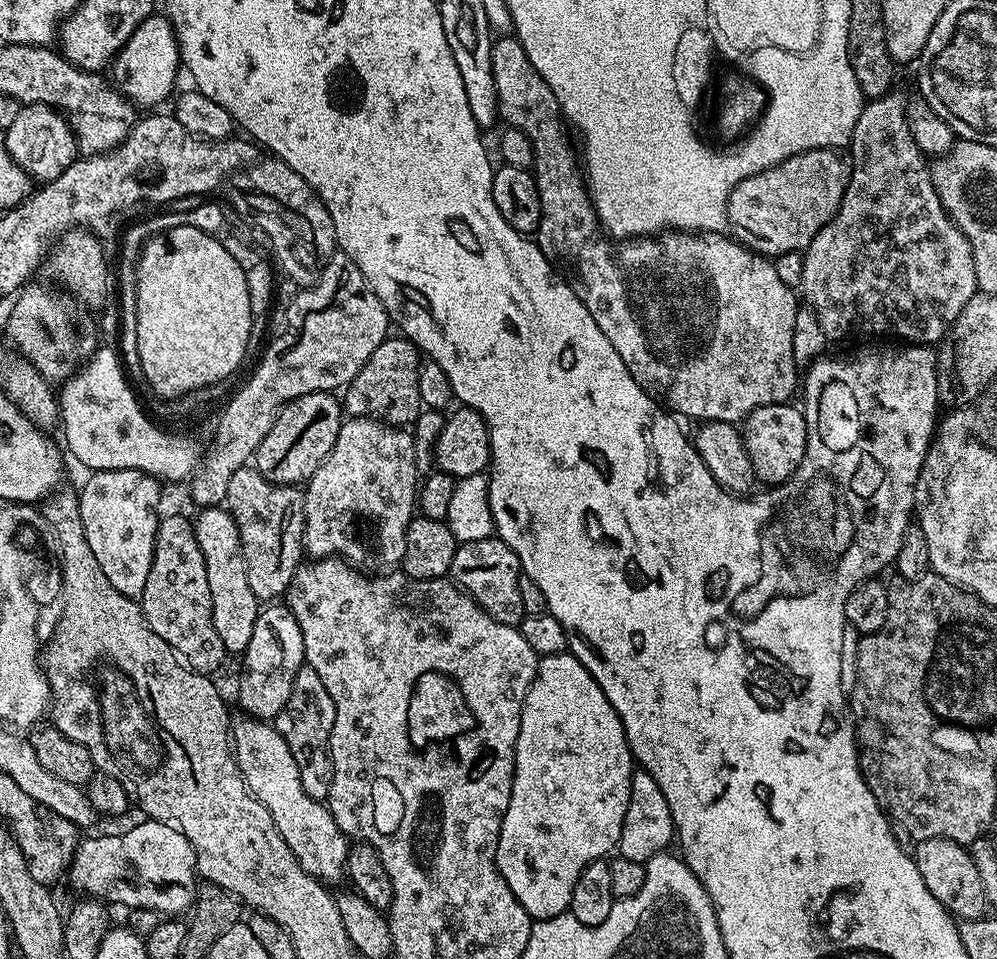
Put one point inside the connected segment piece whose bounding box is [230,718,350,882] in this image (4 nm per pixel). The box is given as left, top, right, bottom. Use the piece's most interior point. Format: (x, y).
(263, 759)

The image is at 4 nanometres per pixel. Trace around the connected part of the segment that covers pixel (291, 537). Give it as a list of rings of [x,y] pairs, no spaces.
[[[245,466],[234,470],[234,478],[230,478],[230,490],[228,491],[228,499],[226,507],[232,513],[234,522],[240,531],[240,541],[242,542],[242,554],[246,562],[246,578],[250,578],[250,590],[254,590],[256,599],[261,602],[276,602],[287,593],[290,582],[294,578],[297,568],[302,563],[302,553],[304,552],[304,494],[299,487],[291,484],[275,484],[266,478],[262,478],[262,474],[255,466]]]

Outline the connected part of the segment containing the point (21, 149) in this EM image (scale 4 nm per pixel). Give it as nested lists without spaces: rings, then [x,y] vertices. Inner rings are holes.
[[[50,104],[23,105],[18,110],[14,123],[7,128],[3,136],[10,158],[36,182],[58,178],[62,170],[69,168],[78,159],[76,135],[73,134],[72,127]]]

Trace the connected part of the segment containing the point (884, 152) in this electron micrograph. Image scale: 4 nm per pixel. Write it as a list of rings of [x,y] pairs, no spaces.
[[[889,90],[885,96],[869,99],[863,110],[858,114],[858,122],[852,131],[850,145],[848,189],[844,191],[844,197],[834,214],[834,218],[830,218],[830,222],[826,222],[826,226],[822,226],[822,230],[818,230],[818,234],[814,234],[810,246],[804,249],[802,253],[804,265],[802,266],[800,288],[802,289],[802,296],[804,292],[805,298],[808,299],[805,300],[807,307],[812,308],[818,314],[818,322],[822,322],[822,330],[830,338],[852,336],[855,332],[893,332],[896,335],[893,337],[899,338],[901,341],[932,346],[935,345],[935,340],[940,340],[943,336],[945,339],[949,335],[950,329],[959,319],[964,307],[978,290],[976,262],[972,253],[972,246],[966,234],[948,215],[947,210],[940,201],[938,190],[932,181],[932,170],[925,153],[921,152],[910,134],[910,126],[906,122],[906,114],[904,113],[906,96],[896,91]]]

